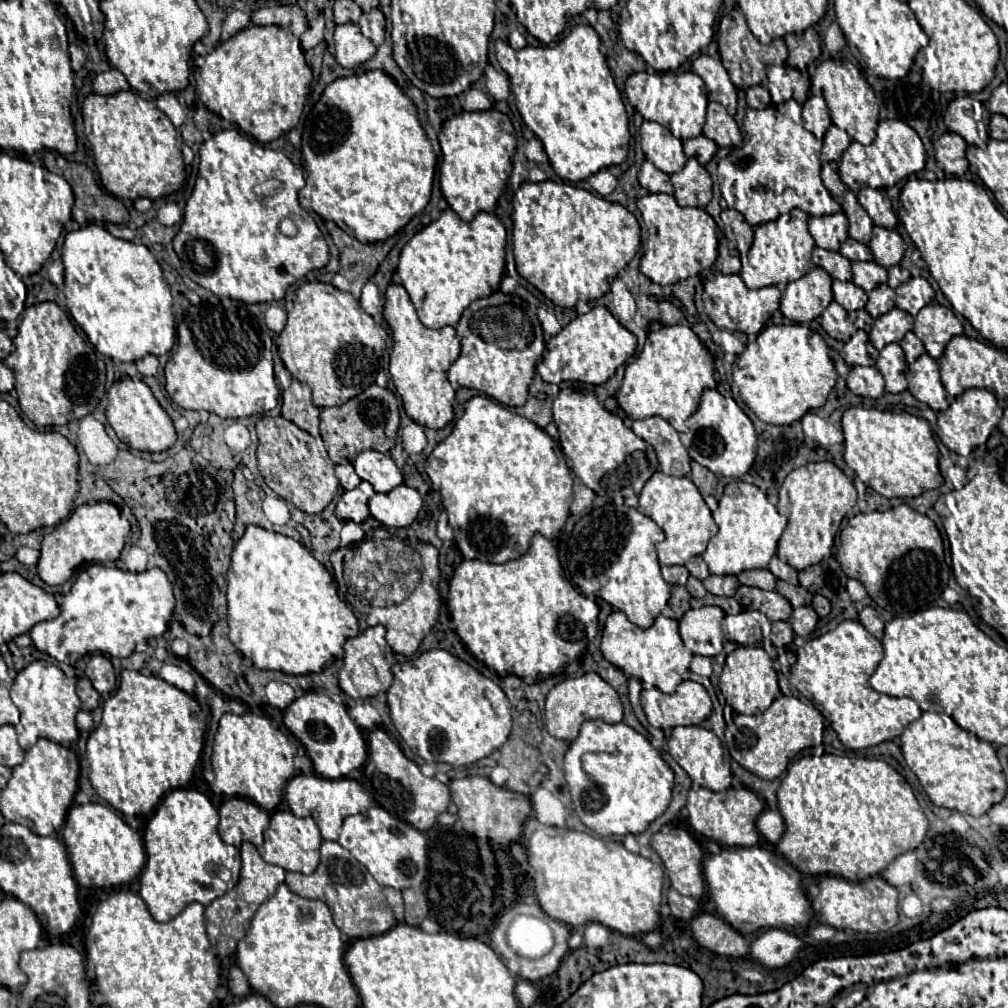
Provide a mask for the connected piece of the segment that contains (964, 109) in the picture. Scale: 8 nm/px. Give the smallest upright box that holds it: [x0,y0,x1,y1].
[944,95,990,149]

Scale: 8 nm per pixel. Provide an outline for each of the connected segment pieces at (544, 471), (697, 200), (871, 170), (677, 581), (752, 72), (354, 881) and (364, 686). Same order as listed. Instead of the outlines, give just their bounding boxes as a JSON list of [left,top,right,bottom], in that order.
[[424,395,572,563],[670,159,712,207],[840,119,926,193],[662,565,688,585],[718,9,788,89],[286,841,396,939],[340,625,392,699]]

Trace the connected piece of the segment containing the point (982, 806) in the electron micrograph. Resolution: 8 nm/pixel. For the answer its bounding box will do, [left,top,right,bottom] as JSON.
[900,711,1006,817]

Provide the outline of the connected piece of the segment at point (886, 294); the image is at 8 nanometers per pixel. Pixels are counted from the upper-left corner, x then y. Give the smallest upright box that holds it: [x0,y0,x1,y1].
[866,283,896,319]

